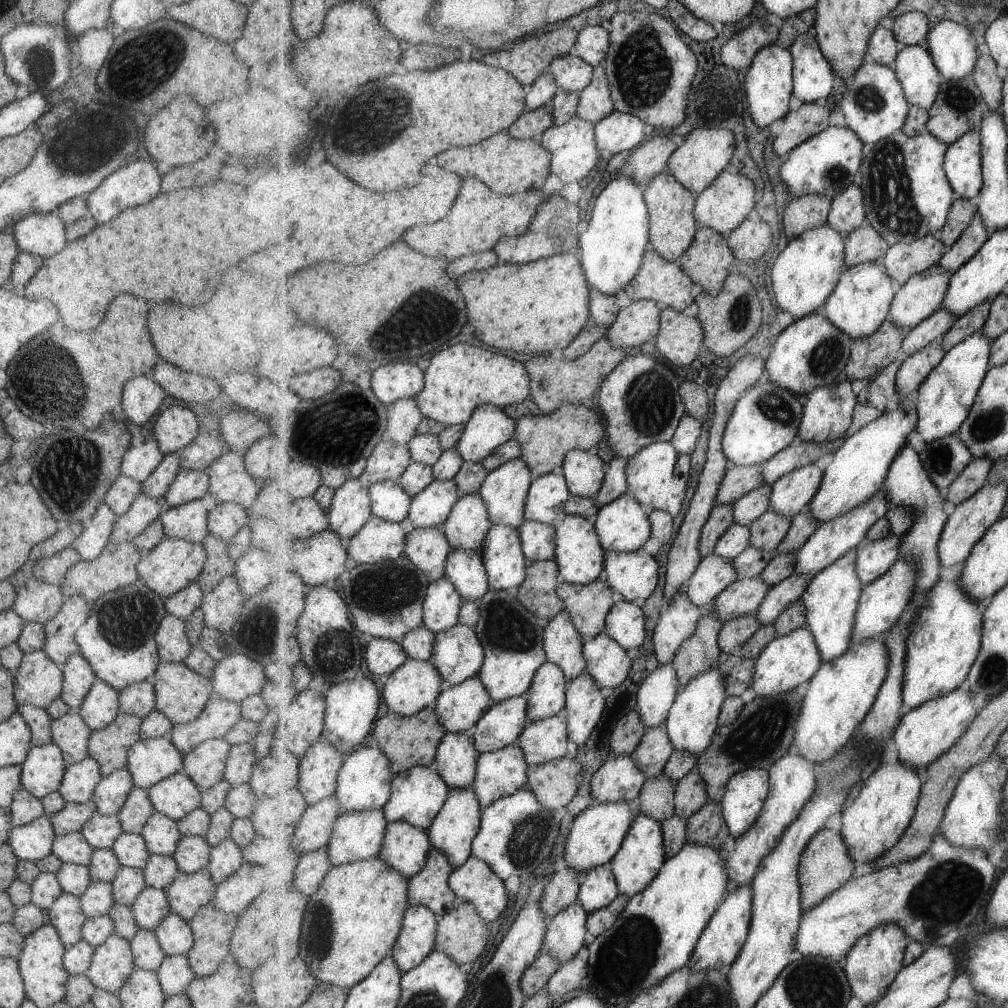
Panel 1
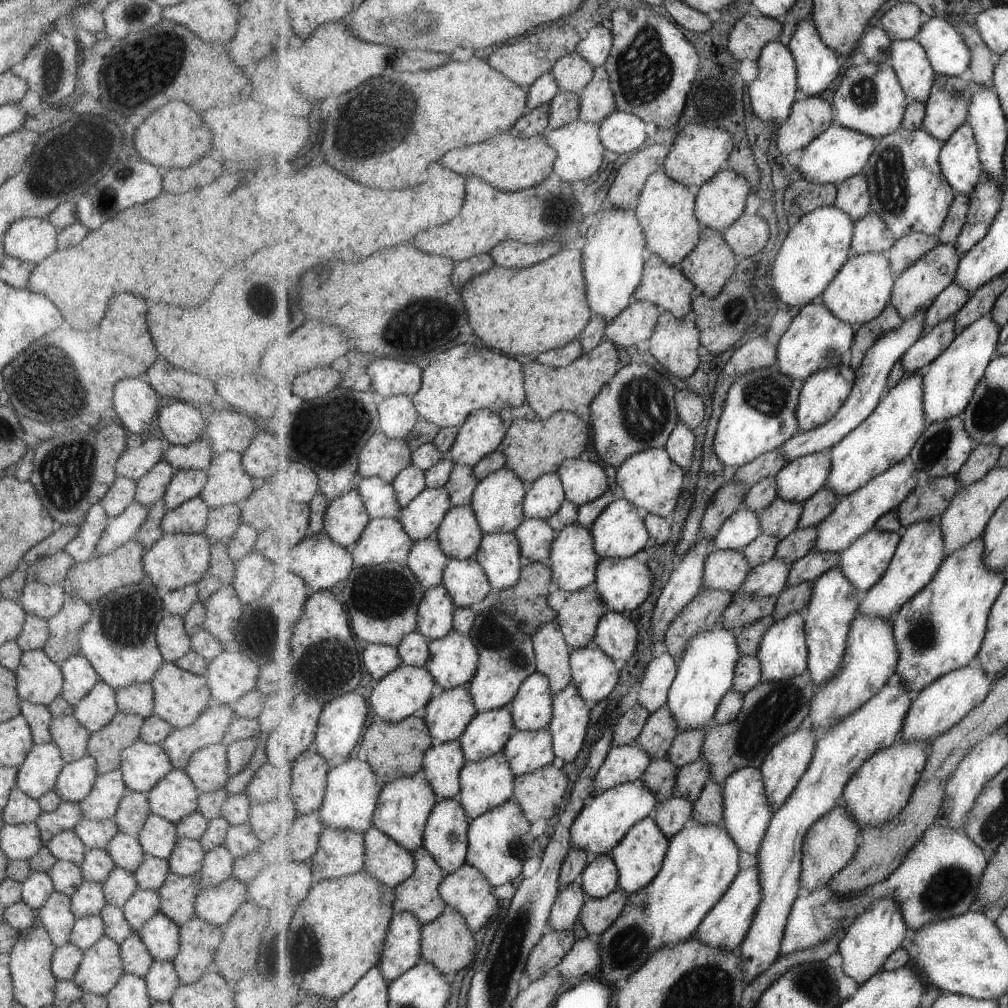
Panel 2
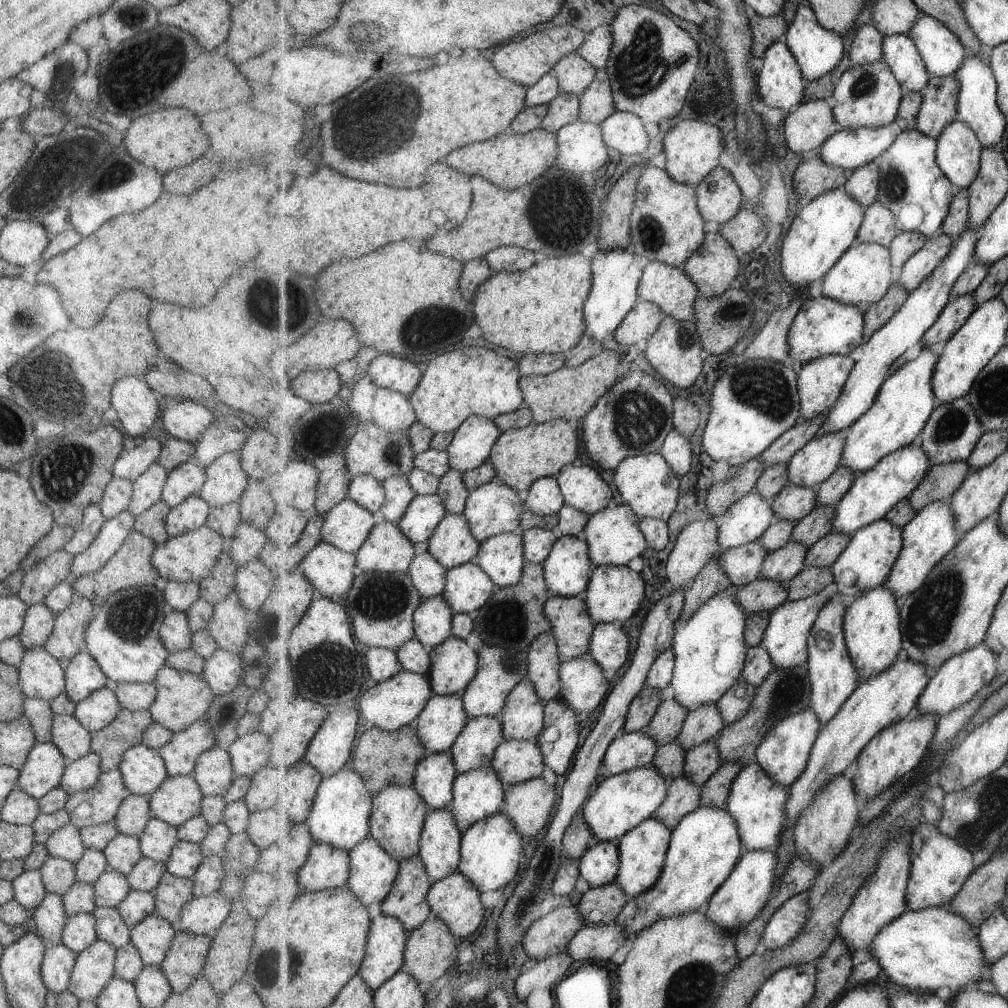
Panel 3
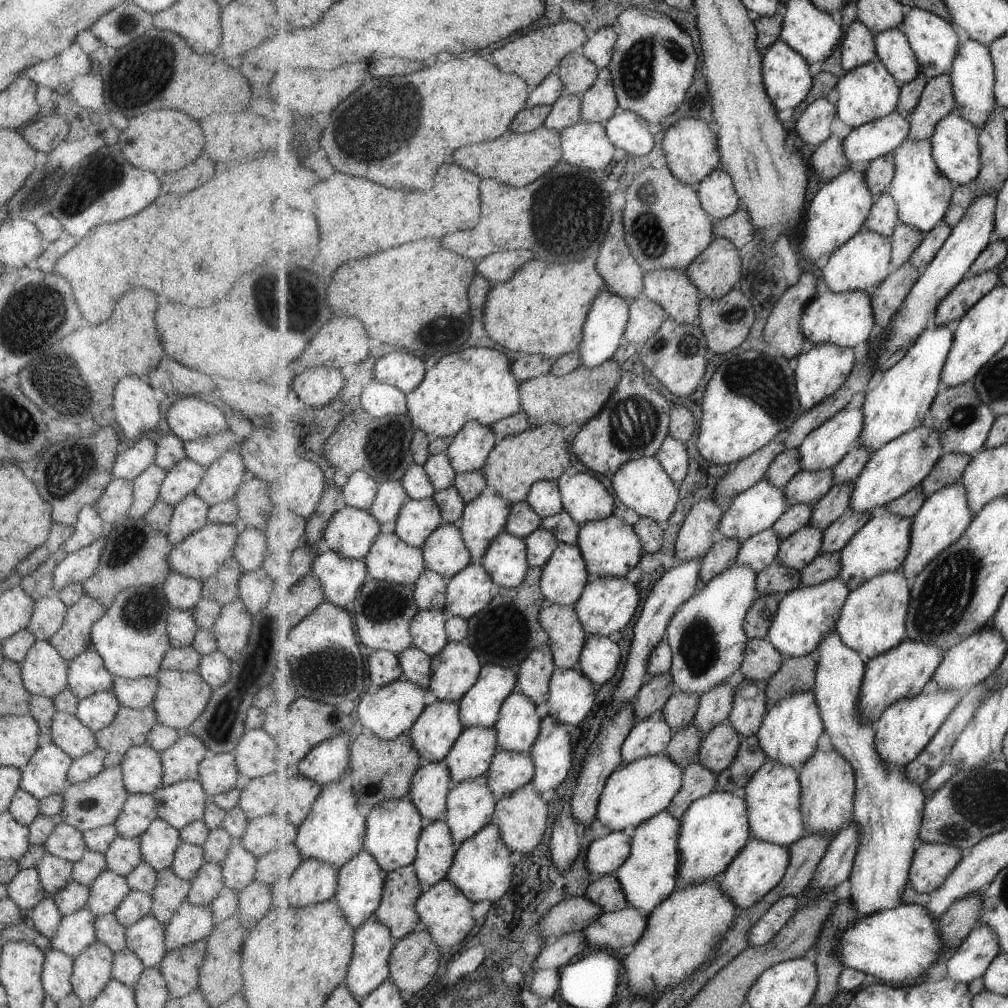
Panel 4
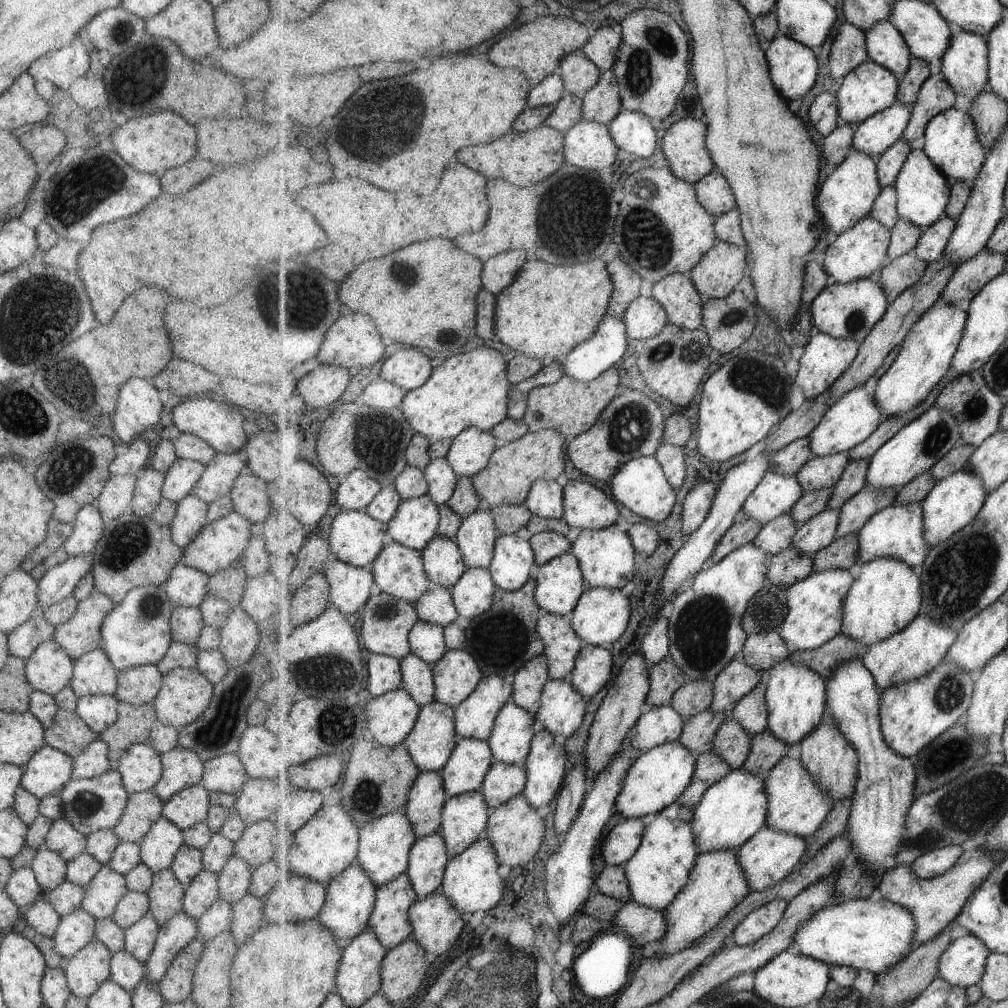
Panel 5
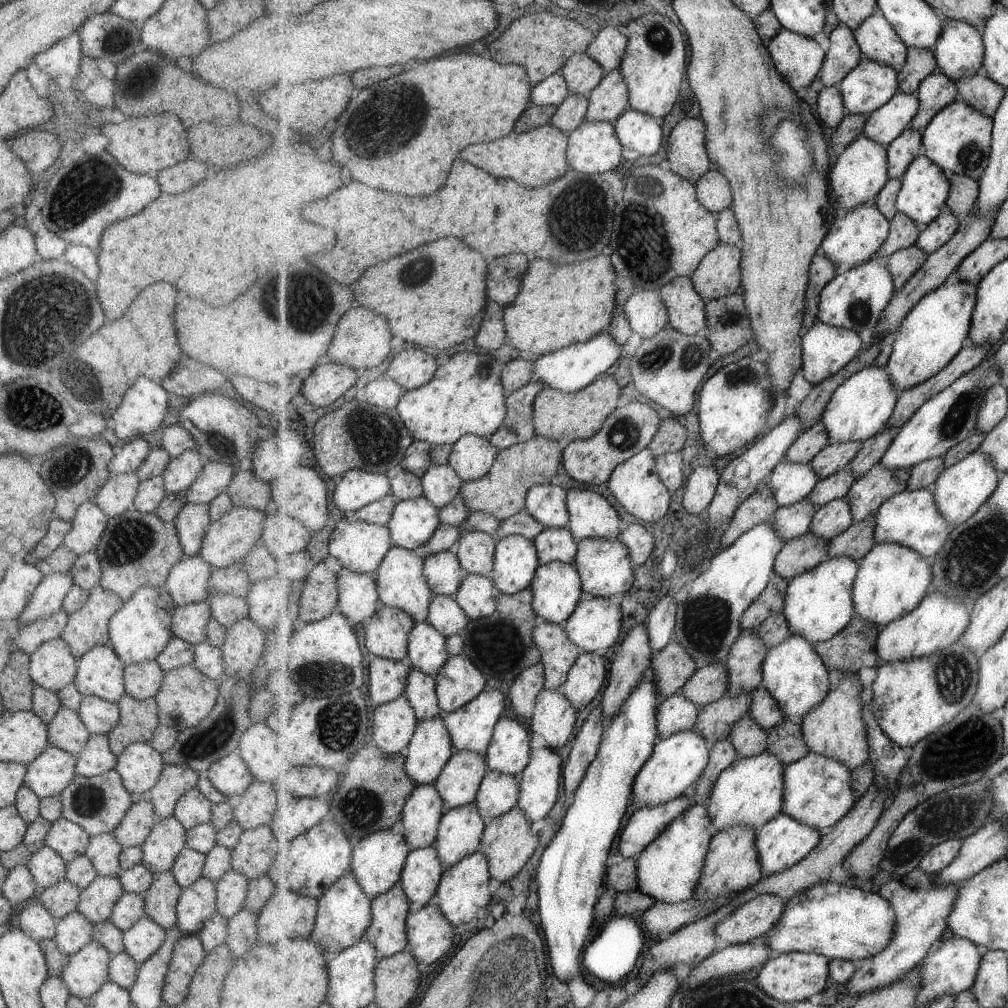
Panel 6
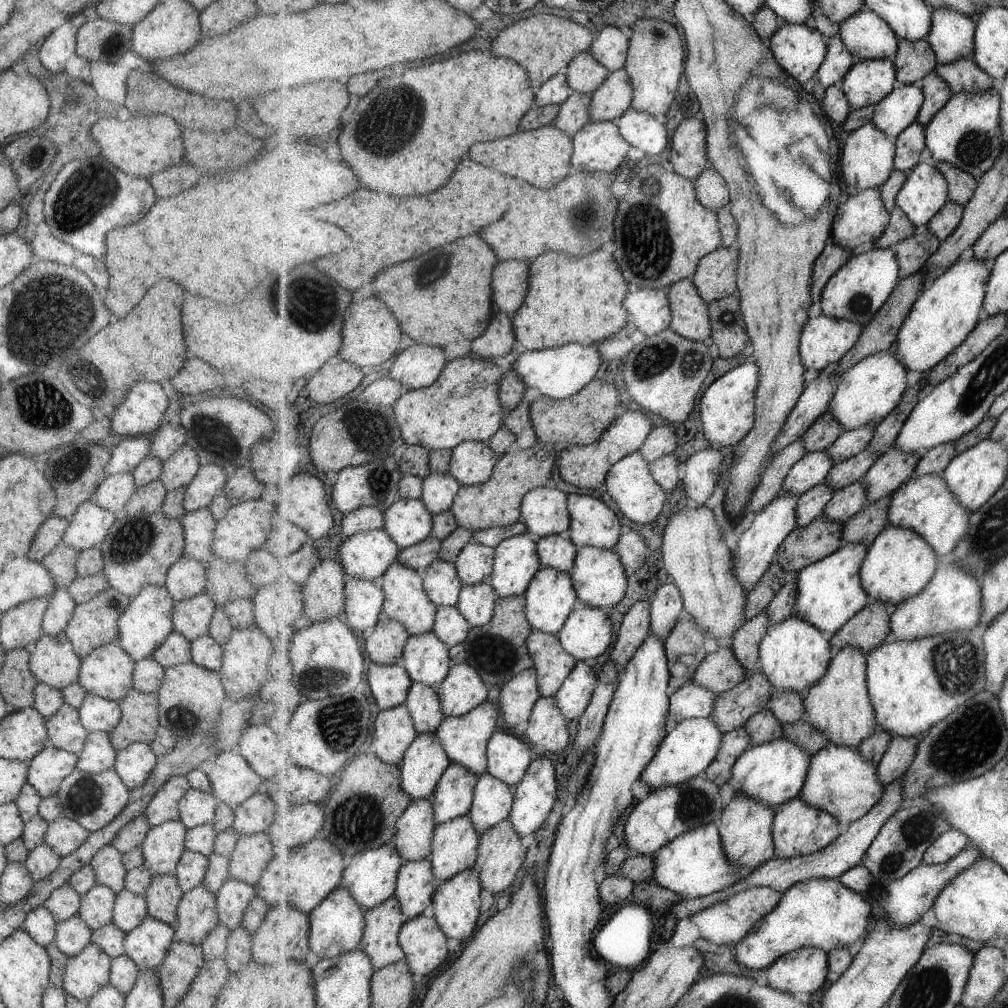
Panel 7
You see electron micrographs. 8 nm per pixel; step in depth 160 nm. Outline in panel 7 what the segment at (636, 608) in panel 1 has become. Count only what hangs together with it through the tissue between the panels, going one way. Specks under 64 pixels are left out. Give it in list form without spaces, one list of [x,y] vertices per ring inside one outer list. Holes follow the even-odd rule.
[[[578,661],[567,677],[559,692],[554,696],[557,704],[567,720],[580,718],[591,704],[592,696],[598,686],[599,674],[595,674],[592,666]]]

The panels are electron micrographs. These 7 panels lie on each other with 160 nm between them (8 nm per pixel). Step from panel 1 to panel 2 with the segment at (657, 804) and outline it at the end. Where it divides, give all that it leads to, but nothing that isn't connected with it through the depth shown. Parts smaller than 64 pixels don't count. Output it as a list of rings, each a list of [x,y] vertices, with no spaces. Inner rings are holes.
[[[667,758],[653,761],[647,767],[641,780],[657,796],[658,804],[669,800],[675,794],[678,770],[679,767]]]

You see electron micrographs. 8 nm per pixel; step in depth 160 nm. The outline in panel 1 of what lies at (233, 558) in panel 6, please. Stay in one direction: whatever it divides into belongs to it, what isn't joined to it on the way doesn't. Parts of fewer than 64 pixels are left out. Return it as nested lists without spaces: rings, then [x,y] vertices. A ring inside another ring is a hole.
[[[164,537],[147,554],[141,556],[136,564],[136,575],[151,592],[158,594],[164,600],[195,581],[203,563],[204,550],[201,543]]]

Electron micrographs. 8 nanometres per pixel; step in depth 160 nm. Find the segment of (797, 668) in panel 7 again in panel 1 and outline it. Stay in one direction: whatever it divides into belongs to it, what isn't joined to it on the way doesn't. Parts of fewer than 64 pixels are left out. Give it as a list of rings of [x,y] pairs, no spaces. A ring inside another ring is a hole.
[[[787,753],[781,760],[778,760],[768,771],[770,772],[770,795],[767,797],[766,805],[758,822],[746,832],[734,839],[732,850],[722,849],[721,856],[725,858],[726,871],[732,888],[742,885],[751,885],[757,876],[764,857],[768,855],[783,838],[785,831],[796,817],[801,814],[802,809],[814,797],[819,781],[815,776],[815,763],[808,761],[804,756],[797,753]]]

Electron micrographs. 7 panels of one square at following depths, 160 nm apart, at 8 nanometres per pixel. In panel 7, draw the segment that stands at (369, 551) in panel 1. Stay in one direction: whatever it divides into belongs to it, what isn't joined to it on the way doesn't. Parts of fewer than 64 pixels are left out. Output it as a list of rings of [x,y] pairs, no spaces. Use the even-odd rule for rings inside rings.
[[[395,561],[385,574],[374,580],[385,592],[384,617],[401,621],[413,635],[422,635],[434,630],[436,615],[440,609],[430,599],[424,587],[423,573],[416,568],[407,566],[401,561]]]

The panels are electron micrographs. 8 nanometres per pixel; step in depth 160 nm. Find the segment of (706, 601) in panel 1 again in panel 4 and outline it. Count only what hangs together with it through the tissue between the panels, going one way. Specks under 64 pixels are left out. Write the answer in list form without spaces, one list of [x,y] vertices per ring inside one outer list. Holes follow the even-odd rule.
[[[773,528],[760,532],[742,542],[736,562],[749,565],[760,573],[777,560],[782,540]]]

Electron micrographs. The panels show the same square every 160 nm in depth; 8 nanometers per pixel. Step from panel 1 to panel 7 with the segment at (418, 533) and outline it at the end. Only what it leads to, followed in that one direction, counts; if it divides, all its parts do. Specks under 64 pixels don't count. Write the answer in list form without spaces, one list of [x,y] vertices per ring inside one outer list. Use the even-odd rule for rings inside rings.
[[[456,606],[440,607],[434,624],[435,634],[450,647],[465,643],[472,624]]]

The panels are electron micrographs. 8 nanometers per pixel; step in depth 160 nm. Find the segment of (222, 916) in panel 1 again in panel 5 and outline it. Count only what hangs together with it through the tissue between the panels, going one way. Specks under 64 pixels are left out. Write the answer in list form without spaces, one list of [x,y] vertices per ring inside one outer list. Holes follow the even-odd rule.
[[[197,936],[171,960],[157,984],[159,994],[165,1003],[178,1003],[189,996],[192,972],[203,947],[203,940]]]

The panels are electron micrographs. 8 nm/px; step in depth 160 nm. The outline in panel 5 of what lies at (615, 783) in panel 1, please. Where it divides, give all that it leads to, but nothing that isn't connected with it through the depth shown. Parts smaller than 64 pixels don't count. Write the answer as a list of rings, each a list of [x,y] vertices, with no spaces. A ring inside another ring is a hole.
[[[670,704],[652,707],[632,728],[630,744],[641,753],[646,753],[659,745],[679,741],[684,722],[678,710]]]

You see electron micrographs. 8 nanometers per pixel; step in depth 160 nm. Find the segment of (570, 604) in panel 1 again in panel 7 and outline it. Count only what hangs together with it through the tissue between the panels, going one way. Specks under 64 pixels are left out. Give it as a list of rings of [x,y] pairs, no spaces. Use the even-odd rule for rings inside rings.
[[[534,630],[526,643],[538,670],[542,696],[555,696],[578,660],[562,645],[557,634]]]

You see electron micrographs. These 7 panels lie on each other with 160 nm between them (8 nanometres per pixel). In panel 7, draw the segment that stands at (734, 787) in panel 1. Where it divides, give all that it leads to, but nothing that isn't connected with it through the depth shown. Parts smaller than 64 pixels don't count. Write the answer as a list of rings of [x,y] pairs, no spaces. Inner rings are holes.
[[[829,743],[811,759],[810,773],[799,798],[805,804],[831,813],[843,822],[855,822],[863,818],[882,798],[885,787],[878,779],[878,766],[867,761],[858,749],[840,747]]]

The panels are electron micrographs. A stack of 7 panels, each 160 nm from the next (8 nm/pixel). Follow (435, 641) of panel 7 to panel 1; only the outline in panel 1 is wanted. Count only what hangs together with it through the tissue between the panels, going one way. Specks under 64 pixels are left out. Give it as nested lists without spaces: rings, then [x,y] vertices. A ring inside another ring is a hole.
[[[445,574],[431,582],[424,600],[424,625],[435,634],[460,623],[465,598]]]

